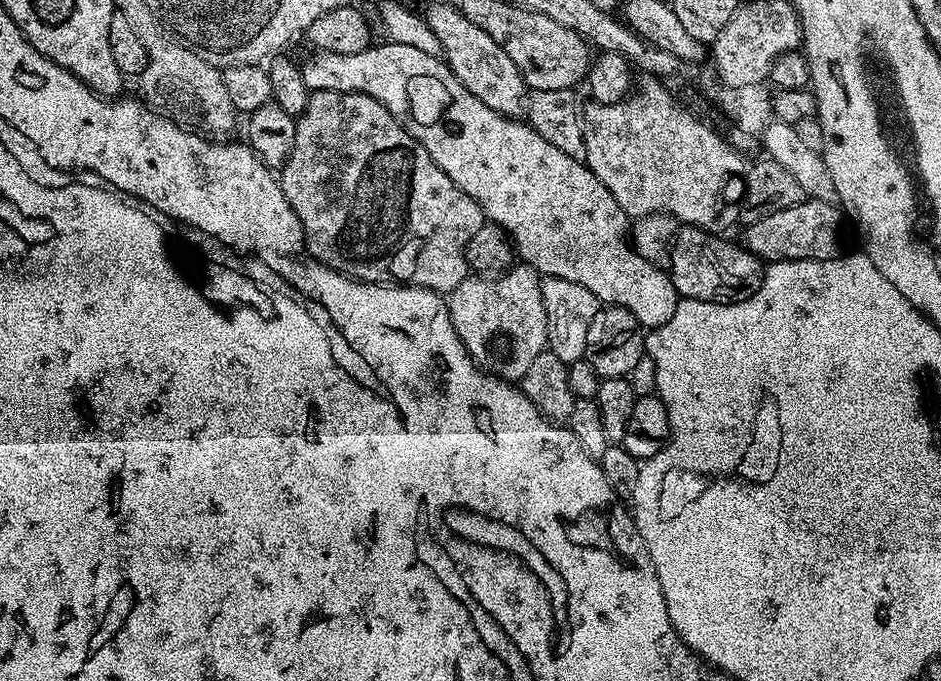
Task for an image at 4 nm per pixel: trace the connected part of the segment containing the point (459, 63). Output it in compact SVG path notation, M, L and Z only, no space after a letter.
M455 3L432 4L428 12L423 13L423 17L441 43L441 53L448 68L456 75L458 82L462 82L464 89L474 94L474 98L478 98L478 102L486 102L490 110L513 118L519 117L525 111L526 85L518 66L514 66L514 58L510 58L510 54L506 54L506 50L502 50L502 46L498 46L498 42L494 42L494 38L490 38L486 30L482 30L482 26L474 26L474 22L461 14Z

